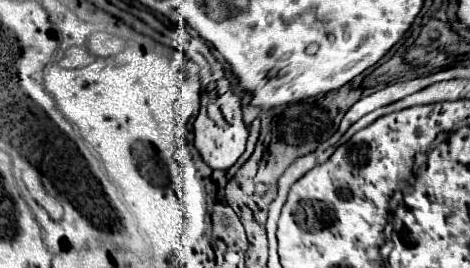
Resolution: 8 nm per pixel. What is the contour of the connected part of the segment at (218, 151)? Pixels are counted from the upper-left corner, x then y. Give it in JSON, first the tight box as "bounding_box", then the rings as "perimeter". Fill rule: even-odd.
{"bounding_box":[194,100,248,170],"perimeter":[[[238,100],[238,108],[230,108],[228,110],[228,118],[224,116],[226,126],[218,126],[210,116],[206,108],[200,108],[198,118],[194,120],[194,146],[200,152],[202,160],[210,166],[210,168],[218,168],[218,170],[228,170],[244,152],[246,148],[246,138],[248,138],[248,130],[246,124],[242,120],[242,106]]]}

